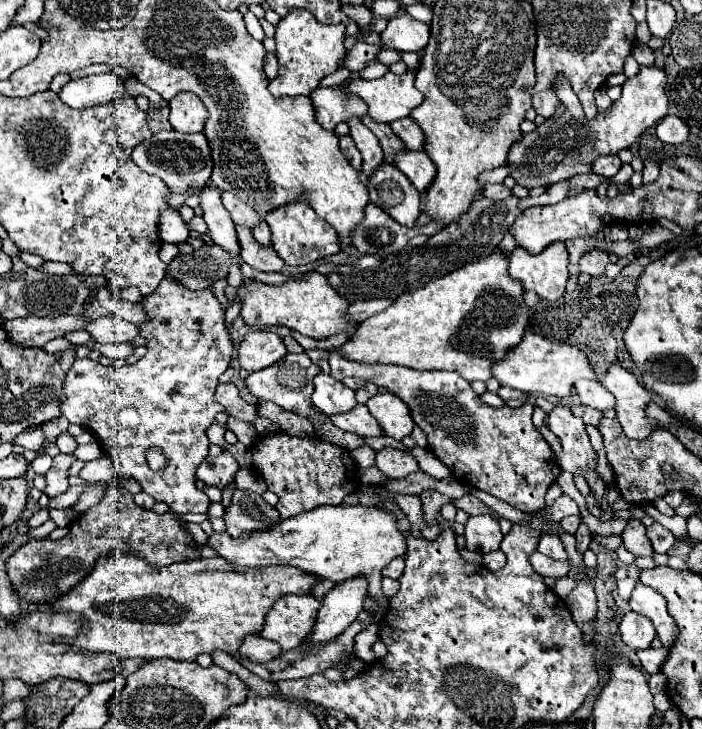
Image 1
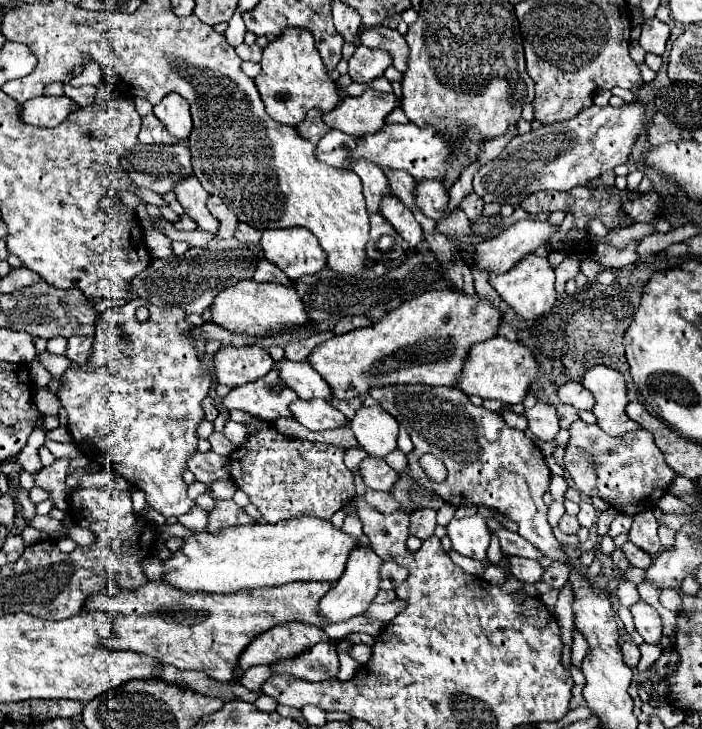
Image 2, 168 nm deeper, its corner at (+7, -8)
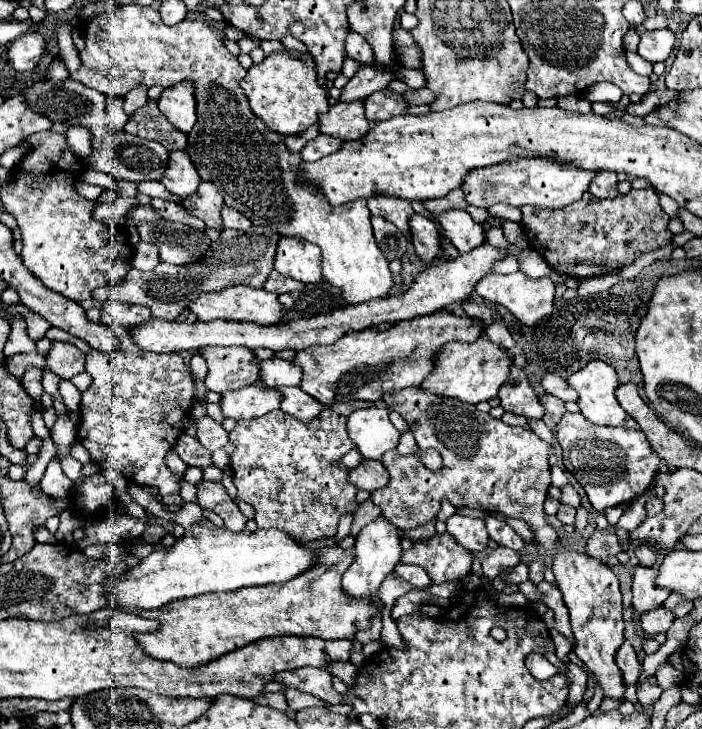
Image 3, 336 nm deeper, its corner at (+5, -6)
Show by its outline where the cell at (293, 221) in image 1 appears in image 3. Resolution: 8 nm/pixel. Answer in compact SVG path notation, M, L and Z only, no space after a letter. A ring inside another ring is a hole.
M282 237L282 243L278 243L278 255L274 267L282 275L302 283L322 281L320 249L304 239Z

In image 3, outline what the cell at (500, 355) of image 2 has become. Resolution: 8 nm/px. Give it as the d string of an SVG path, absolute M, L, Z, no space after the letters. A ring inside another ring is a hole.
M476 339L474 343L446 343L440 347L434 355L434 369L426 375L426 379L420 383L420 389L430 391L440 397L452 397L460 399L464 403L480 403L490 401L498 395L500 385L506 381L510 373L512 359L508 353L492 343L490 339Z

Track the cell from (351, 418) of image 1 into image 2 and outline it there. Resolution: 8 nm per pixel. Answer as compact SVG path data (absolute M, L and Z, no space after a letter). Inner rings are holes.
M296 401L292 403L292 415L298 423L302 423L310 431L324 431L324 429L340 429L348 425L346 415L342 415L336 407L328 401Z

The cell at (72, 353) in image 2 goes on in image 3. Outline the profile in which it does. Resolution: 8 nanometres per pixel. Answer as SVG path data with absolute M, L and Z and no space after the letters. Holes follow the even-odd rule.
M52 341L52 347L44 359L46 359L44 369L52 371L62 379L70 379L84 371L84 355L72 343Z

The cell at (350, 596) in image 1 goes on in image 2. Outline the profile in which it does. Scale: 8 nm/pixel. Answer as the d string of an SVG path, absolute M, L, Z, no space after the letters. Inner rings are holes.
M358 547L350 553L348 565L344 575L340 577L340 581L320 599L320 617L330 625L330 623L344 623L352 617L362 615L368 605L374 601L376 593L378 593L378 569L380 569L382 561L380 557L376 557L376 553L370 547Z

